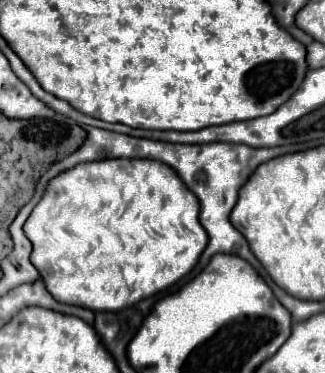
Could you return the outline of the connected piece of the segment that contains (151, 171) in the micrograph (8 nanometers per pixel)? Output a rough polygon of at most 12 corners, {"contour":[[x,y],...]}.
{"contour":[[157,160],[83,162],[23,226],[57,302],[189,274],[199,200]]}

